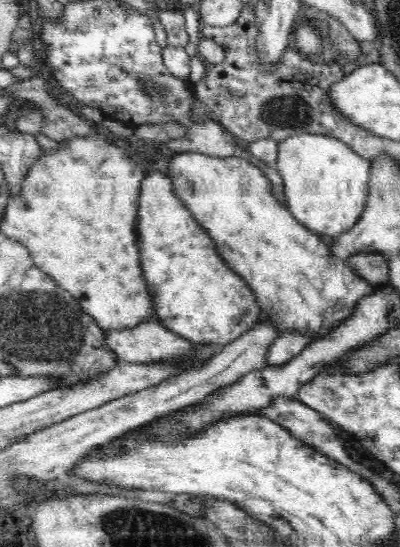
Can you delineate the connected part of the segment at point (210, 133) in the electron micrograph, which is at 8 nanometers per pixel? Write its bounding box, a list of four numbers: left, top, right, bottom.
[165,120,241,157]

